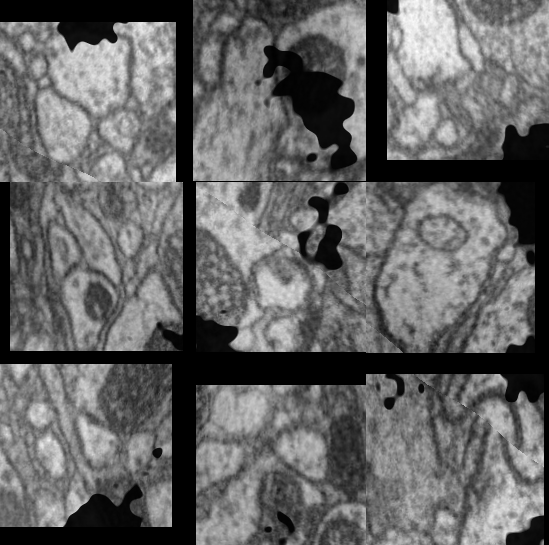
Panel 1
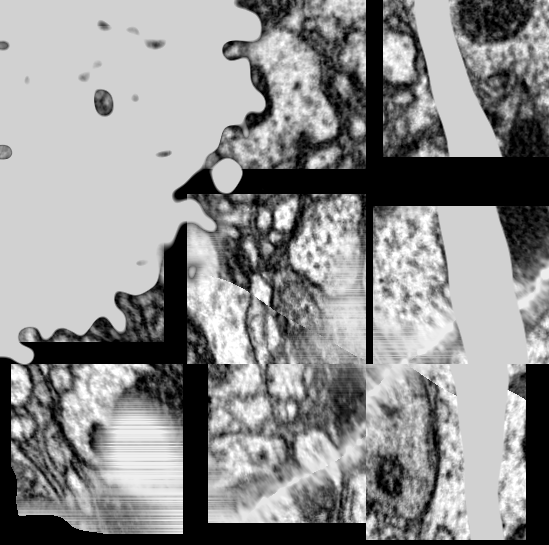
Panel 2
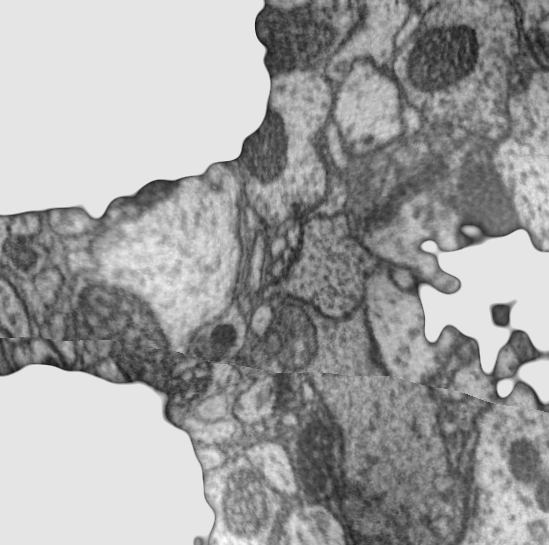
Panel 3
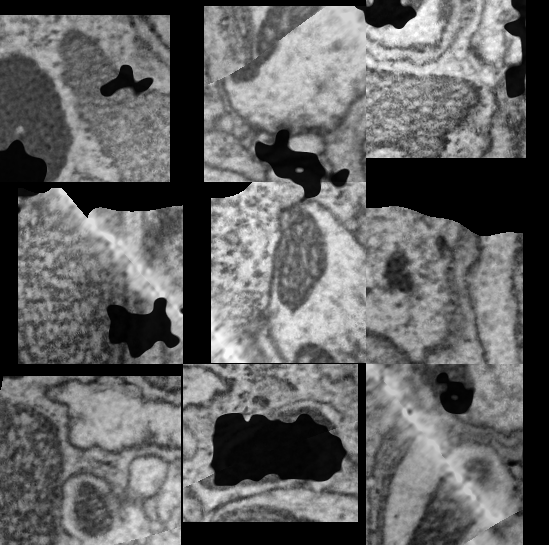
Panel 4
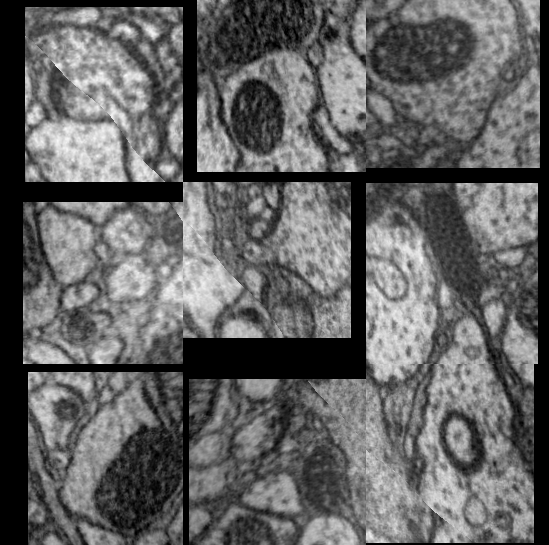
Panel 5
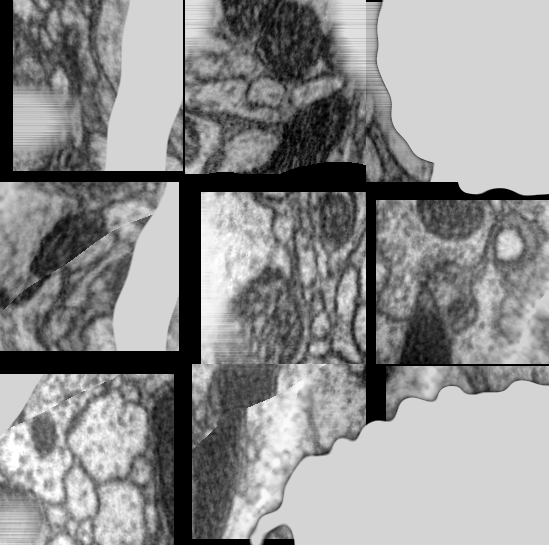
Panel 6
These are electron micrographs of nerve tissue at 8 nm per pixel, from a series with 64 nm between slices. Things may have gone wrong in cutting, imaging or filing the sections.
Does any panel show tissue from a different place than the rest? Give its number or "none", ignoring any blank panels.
4

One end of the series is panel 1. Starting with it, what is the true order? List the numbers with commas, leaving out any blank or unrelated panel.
1, 5, 3, 2, 6

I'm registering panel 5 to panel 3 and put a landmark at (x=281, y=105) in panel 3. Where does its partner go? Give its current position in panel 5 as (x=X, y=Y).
(x=273, y=84)

